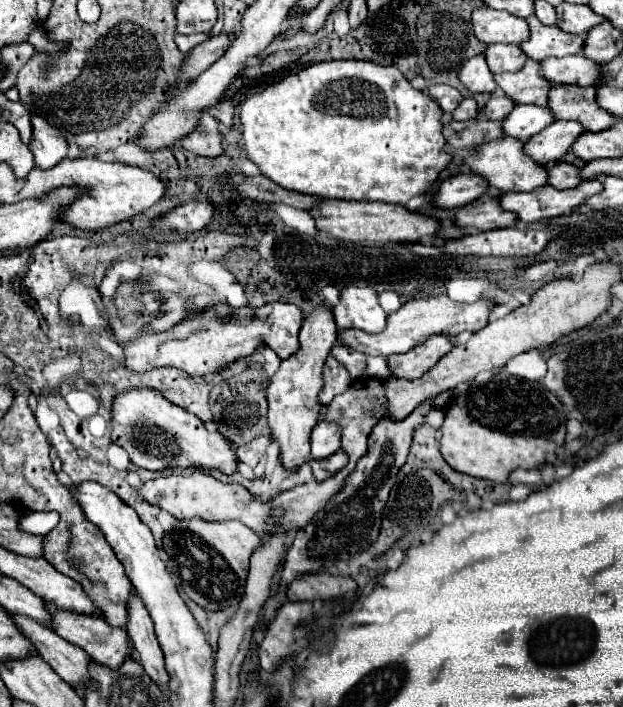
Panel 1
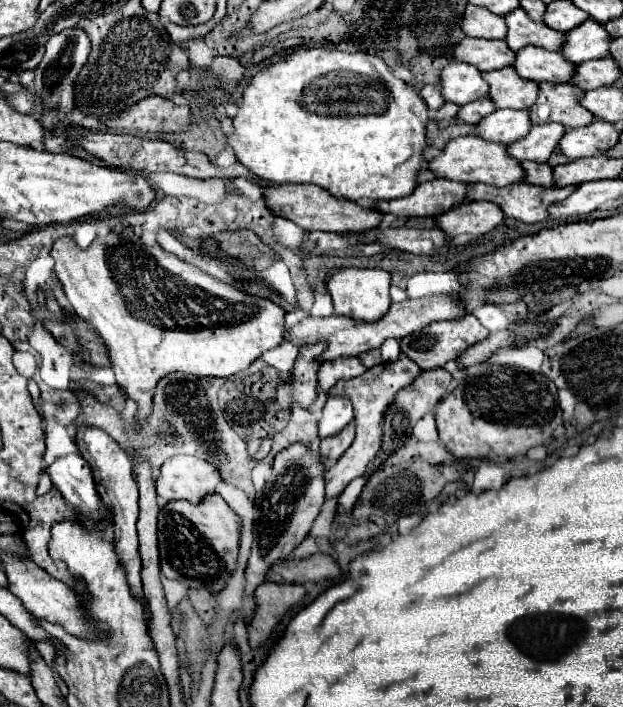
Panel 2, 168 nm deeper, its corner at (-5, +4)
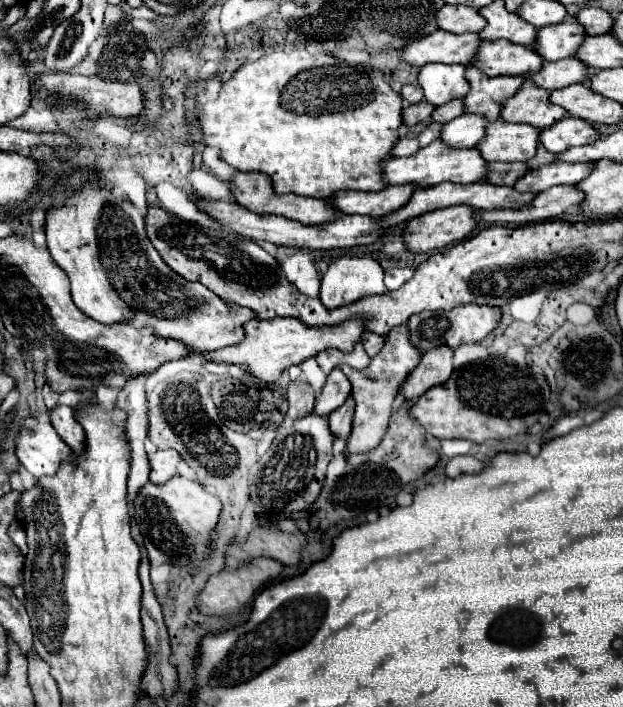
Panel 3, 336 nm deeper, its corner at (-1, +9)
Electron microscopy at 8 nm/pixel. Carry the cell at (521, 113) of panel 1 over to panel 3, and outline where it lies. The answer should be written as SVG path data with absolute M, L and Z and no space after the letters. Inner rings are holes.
M462 114L442 126L442 142L450 148L474 148L486 130L486 118L478 114Z

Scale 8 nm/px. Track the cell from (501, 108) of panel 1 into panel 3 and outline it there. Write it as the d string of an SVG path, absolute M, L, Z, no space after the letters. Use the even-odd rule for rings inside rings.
M450 100L448 104L438 106L438 108L432 112L430 118L432 118L432 122L446 124L446 122L450 122L450 120L462 116L462 112L464 112L464 104L462 104L462 100Z

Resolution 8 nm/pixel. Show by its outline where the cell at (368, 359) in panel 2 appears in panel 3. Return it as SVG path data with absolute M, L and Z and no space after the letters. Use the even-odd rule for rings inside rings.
M364 332L364 334L362 334L362 344L364 344L368 356L372 358L372 356L376 356L376 352L382 348L384 338L378 336L378 334L372 334L372 332Z

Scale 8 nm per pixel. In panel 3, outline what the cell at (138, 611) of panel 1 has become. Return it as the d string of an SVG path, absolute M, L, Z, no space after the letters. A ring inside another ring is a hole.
M54 406L50 410L50 422L52 422L54 430L60 434L60 438L74 452L82 452L84 430L78 426L78 422L74 418L74 408L70 408L70 406Z

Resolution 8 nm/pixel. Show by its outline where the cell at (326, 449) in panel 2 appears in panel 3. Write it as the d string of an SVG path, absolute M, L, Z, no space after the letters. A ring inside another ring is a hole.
M348 396L346 402L328 416L332 434L334 436L348 438L350 436L350 430L352 430L352 418L354 418L354 398Z

